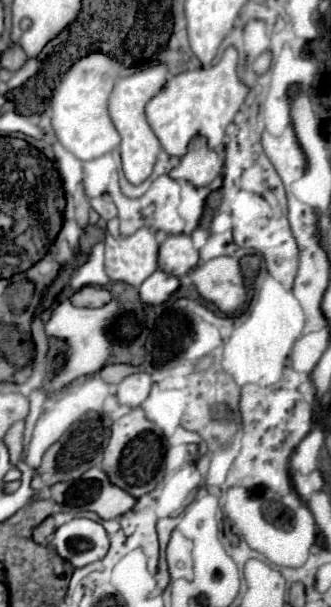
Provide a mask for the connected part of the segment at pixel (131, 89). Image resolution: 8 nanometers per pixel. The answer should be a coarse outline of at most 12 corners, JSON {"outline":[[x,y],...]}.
{"outline":[[163,64],[121,78],[109,116],[121,136],[125,178],[153,172],[159,140],[145,104],[167,82]]}

